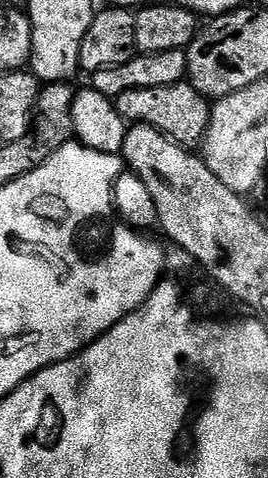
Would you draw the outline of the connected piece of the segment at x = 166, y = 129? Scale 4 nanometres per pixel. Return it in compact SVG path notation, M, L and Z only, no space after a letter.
M187 81L174 85L158 85L157 88L126 89L124 93L116 96L114 102L118 114L129 124L145 123L150 125L161 131L167 139L172 139L181 147L189 149L195 148L195 143L197 146L203 140L204 133L208 128L208 117L212 112L208 96L198 93L198 89L194 89L192 84Z

